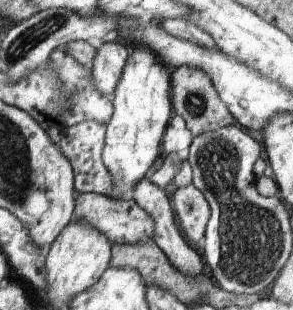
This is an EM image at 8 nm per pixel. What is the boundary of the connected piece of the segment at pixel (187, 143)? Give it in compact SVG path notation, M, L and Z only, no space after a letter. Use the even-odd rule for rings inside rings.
M173 113L163 135L161 152L164 156L177 155L181 159L179 161L179 167L181 168L183 162L188 161L192 139L191 131L187 129L183 117Z

